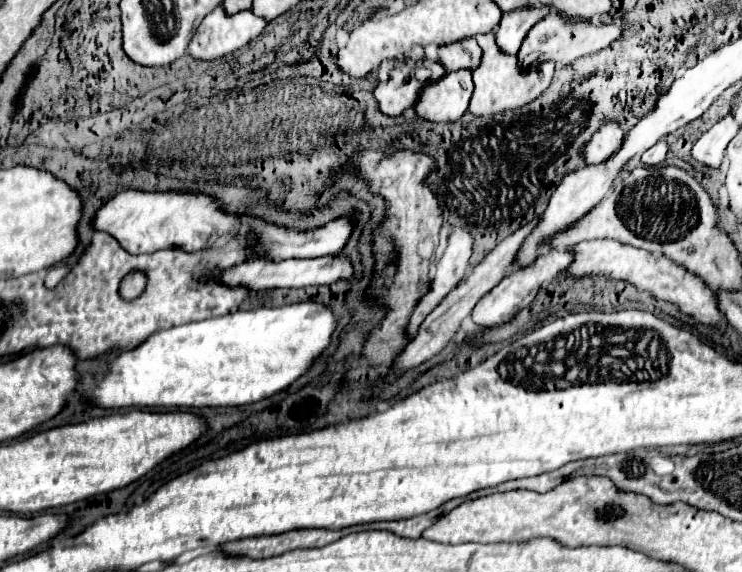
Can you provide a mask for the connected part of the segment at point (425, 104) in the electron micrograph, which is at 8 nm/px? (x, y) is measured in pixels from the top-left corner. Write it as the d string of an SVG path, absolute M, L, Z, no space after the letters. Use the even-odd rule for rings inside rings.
M455 71L445 73L439 81L431 81L423 93L419 93L419 101L415 103L415 113L427 121L457 121L469 107L469 99L473 93L471 71Z

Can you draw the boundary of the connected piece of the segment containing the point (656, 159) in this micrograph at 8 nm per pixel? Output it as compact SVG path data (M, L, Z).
M657 141L651 149L647 149L641 157L641 161L647 165L647 167L655 167L655 165L663 165L665 159L667 159L667 143L665 141Z

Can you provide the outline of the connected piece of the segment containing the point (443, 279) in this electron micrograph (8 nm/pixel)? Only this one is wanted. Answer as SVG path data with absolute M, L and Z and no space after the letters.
M455 229L449 237L449 245L441 257L441 261L437 263L437 271L435 277L431 281L431 287L427 291L427 295L417 303L409 325L405 329L407 333L407 341L413 341L415 333L419 331L419 325L425 321L427 313L431 313L431 309L435 309L435 305L439 305L439 301L459 285L459 281L465 275L465 269L469 265L469 257L471 257L471 235L465 229Z

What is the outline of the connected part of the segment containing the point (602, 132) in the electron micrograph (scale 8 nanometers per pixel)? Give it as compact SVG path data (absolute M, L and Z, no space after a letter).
M607 121L605 127L601 127L583 149L587 163L595 165L595 163L611 159L619 151L619 145L623 143L623 137L625 135L623 135L619 123L617 121Z

